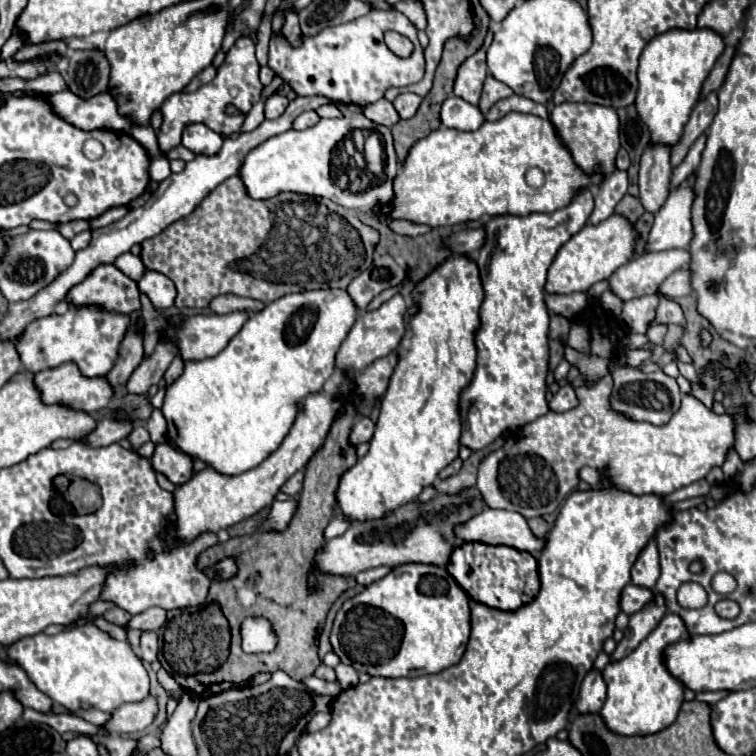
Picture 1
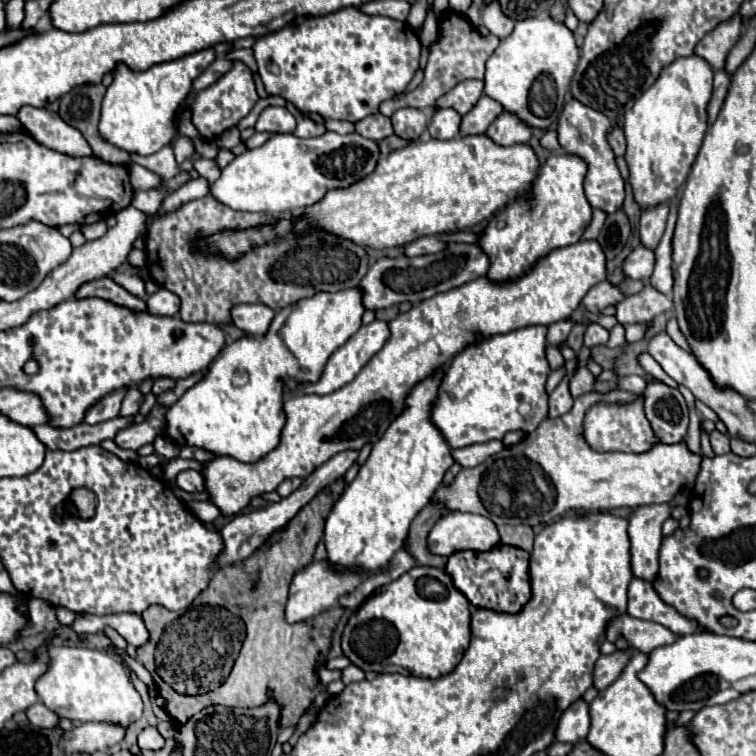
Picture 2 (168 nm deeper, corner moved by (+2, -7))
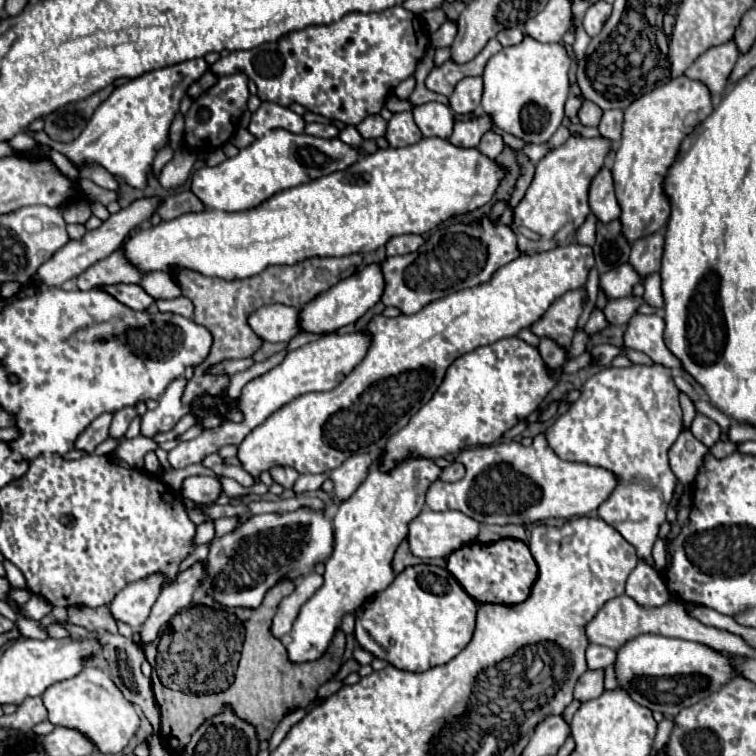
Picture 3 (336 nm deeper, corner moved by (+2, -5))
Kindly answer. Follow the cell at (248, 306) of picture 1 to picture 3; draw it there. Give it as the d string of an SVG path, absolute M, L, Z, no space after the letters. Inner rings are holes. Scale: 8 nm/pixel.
M264 305L250 313L248 325L270 343L288 343L294 335L298 335L298 309L288 305Z

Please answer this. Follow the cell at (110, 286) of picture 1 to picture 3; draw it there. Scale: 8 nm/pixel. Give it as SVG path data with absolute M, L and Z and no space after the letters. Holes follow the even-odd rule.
M108 285L104 291L134 311L146 311L154 303L140 285Z

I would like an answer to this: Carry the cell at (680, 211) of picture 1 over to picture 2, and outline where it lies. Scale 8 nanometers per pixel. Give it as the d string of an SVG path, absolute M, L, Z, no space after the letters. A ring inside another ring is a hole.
M638 245L622 263L622 271L628 279L648 281L654 269L654 251L646 251L646 247Z

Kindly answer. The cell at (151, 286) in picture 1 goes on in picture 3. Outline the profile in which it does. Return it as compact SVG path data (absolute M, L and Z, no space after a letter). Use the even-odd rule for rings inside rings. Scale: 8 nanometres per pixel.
M176 297L176 299L158 299L156 301L158 309L160 311L170 311L170 313L178 313L178 315L184 315L184 317L192 317L192 311L194 311L194 305L188 297Z

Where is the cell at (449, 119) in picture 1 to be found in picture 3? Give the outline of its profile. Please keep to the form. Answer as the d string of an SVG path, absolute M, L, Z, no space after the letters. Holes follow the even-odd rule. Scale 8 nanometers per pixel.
M432 101L432 103L418 105L412 113L424 137L440 137L440 139L450 137L454 127L454 113L448 105Z

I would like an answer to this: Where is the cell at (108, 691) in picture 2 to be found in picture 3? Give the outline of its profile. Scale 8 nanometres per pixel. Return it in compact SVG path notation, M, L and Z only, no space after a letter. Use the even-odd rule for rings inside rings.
M84 665L82 673L76 677L50 685L50 689L42 693L42 701L48 709L50 723L82 731L102 753L120 753L138 731L140 719L136 707L122 697L122 691L114 685L114 681L110 681L106 671L90 665Z

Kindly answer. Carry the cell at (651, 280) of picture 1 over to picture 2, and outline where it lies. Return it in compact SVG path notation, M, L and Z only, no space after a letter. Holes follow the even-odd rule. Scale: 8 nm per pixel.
M602 281L598 285L594 285L586 295L584 299L580 301L580 307L590 311L590 313L598 313L600 309L608 307L608 305L614 305L618 303L618 299L624 299L624 295L620 293L618 287L610 285L608 281Z

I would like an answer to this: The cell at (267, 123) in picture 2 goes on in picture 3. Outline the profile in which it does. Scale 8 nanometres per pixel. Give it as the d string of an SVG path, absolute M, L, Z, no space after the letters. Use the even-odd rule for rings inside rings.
M262 103L260 109L252 115L250 121L250 133L254 137L262 137L270 129L286 129L290 133L302 133L304 131L304 119L290 111L288 107L282 107L278 103Z

